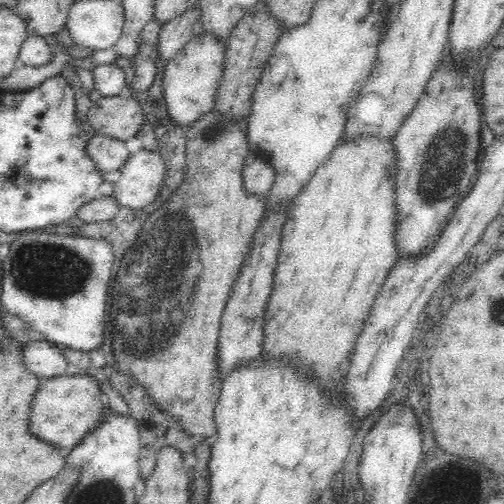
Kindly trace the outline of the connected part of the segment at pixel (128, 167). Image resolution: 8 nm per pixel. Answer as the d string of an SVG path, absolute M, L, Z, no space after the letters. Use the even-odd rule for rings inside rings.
M142 148L132 153L114 184L114 197L120 207L138 209L158 201L169 180L169 166L158 150Z

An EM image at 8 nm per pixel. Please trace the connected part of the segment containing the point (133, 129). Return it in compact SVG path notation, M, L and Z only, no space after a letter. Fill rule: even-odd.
M133 94L128 98L100 97L91 102L87 119L98 134L125 141L136 137L136 132L147 122L140 101Z

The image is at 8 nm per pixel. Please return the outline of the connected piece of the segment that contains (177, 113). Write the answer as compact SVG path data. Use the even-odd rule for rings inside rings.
M200 31L190 37L187 43L164 66L164 84L162 91L168 103L168 113L184 127L200 119L204 113L214 108L215 95L224 74L224 60L229 39L218 37L216 31Z

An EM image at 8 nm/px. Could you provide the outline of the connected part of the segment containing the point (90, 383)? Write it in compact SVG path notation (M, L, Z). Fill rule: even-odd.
M84 371L84 376L68 374L45 379L32 404L30 420L32 433L40 435L51 444L72 450L79 442L82 442L88 432L98 428L109 413L114 412L110 404L100 400L102 394L104 392L100 382L89 371Z

